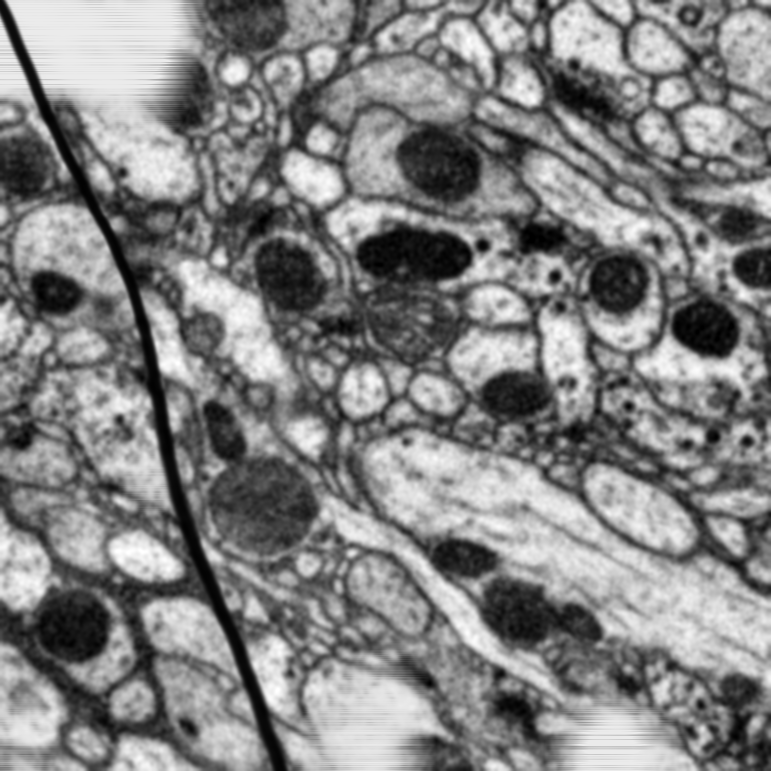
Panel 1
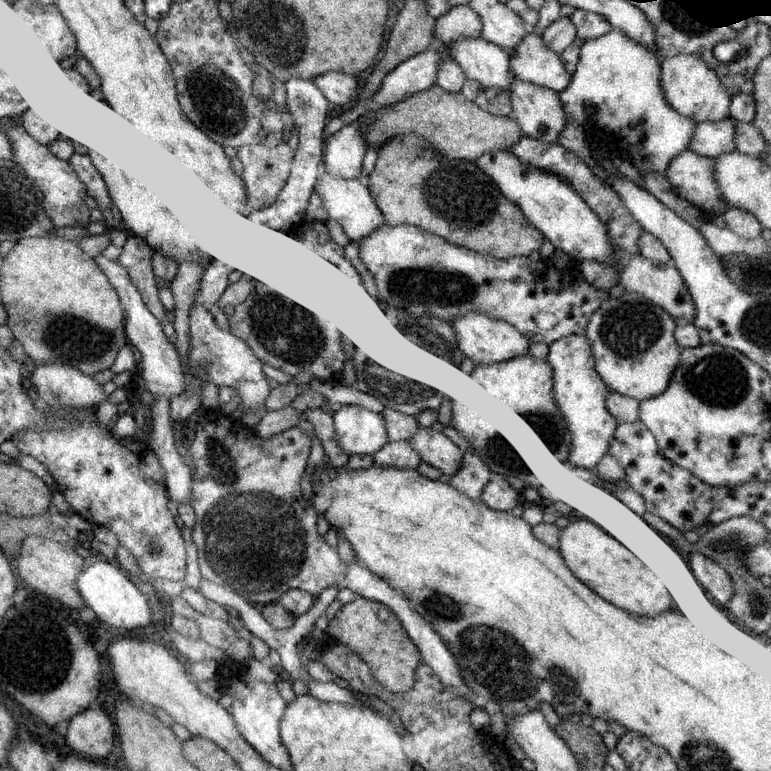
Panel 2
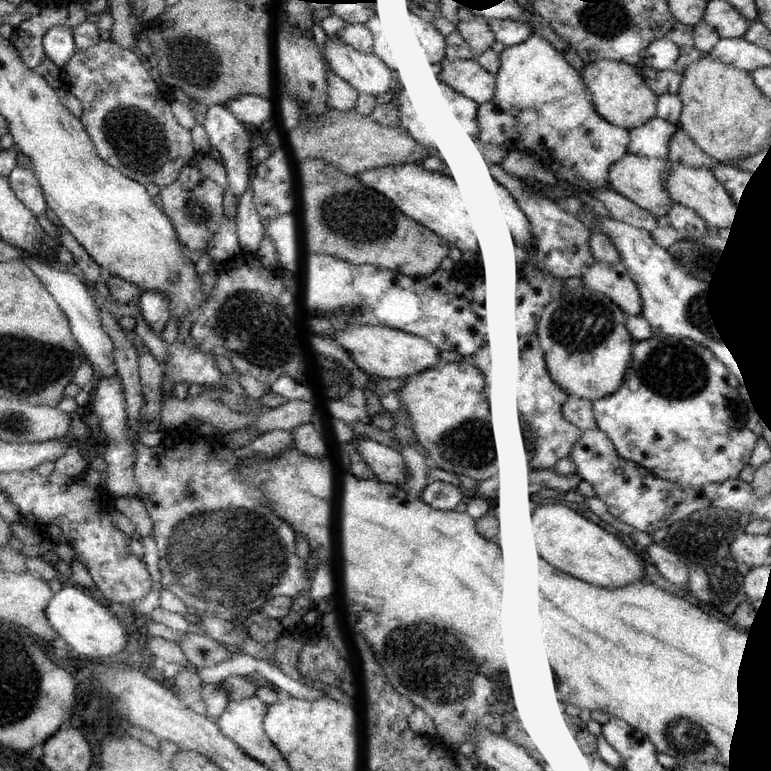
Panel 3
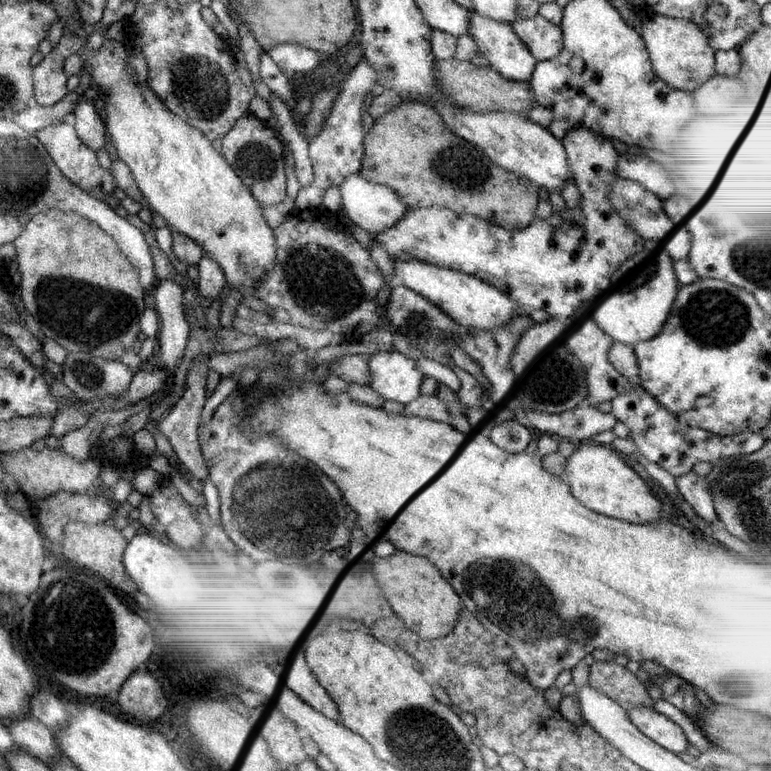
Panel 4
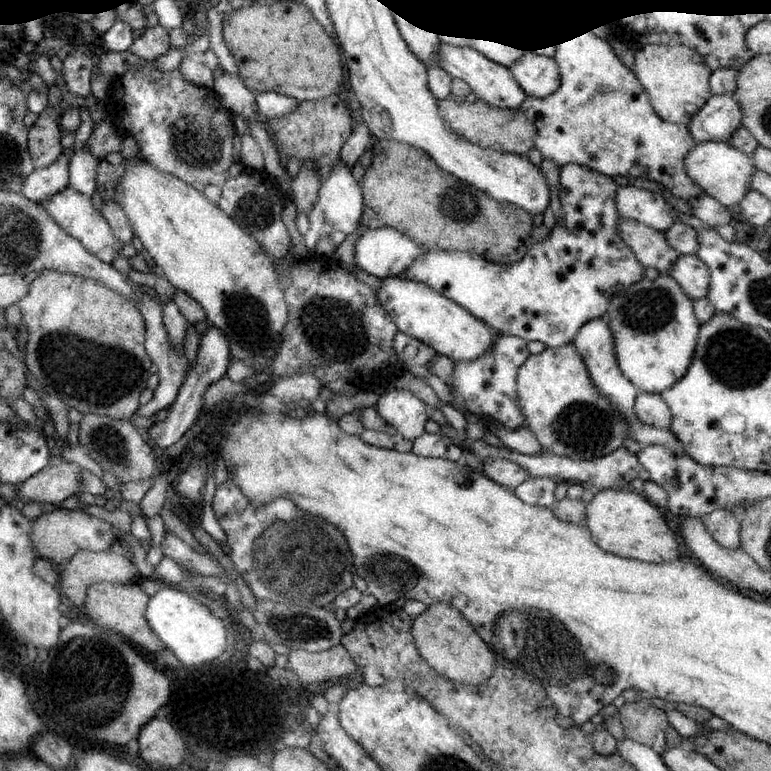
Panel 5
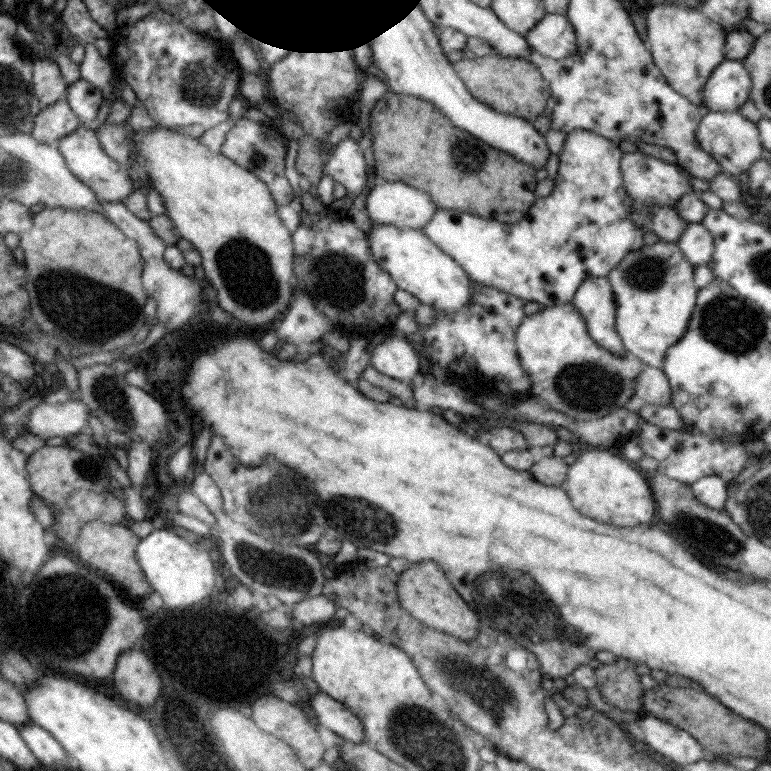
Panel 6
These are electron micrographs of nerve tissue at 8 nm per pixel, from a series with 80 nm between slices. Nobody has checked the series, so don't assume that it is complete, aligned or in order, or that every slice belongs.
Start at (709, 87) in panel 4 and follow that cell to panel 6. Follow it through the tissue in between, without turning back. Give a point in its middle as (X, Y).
(728, 88)

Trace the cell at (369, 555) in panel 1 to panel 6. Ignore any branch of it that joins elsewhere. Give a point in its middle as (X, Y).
(425, 593)

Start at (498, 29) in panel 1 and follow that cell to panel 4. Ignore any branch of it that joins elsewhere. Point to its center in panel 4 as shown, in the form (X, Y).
(545, 40)

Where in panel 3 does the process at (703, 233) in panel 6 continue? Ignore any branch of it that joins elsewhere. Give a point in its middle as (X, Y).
(613, 279)

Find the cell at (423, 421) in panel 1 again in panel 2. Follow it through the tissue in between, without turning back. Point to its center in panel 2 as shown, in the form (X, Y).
(401, 454)

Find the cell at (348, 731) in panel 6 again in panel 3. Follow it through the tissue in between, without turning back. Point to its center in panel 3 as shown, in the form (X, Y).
(243, 720)

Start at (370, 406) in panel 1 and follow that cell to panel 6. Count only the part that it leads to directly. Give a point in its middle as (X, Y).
(395, 357)

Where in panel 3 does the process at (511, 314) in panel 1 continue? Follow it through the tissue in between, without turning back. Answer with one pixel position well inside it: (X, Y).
(385, 353)

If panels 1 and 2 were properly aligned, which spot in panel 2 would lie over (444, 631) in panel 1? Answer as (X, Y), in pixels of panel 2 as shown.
(424, 679)

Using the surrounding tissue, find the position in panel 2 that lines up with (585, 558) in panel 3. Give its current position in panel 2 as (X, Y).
(610, 576)

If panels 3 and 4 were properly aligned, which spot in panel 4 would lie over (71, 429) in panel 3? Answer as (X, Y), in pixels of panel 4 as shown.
(135, 378)

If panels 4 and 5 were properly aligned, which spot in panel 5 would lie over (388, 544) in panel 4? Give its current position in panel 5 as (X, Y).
(414, 597)

